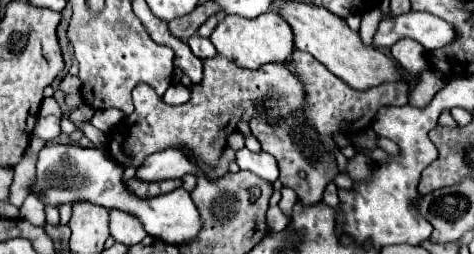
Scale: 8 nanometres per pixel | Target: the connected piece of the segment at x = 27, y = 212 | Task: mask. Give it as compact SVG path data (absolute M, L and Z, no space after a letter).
M27 196L27 200L19 208L19 216L23 220L31 222L31 224L45 226L45 210L43 210L43 204L37 198L33 198L33 196Z

